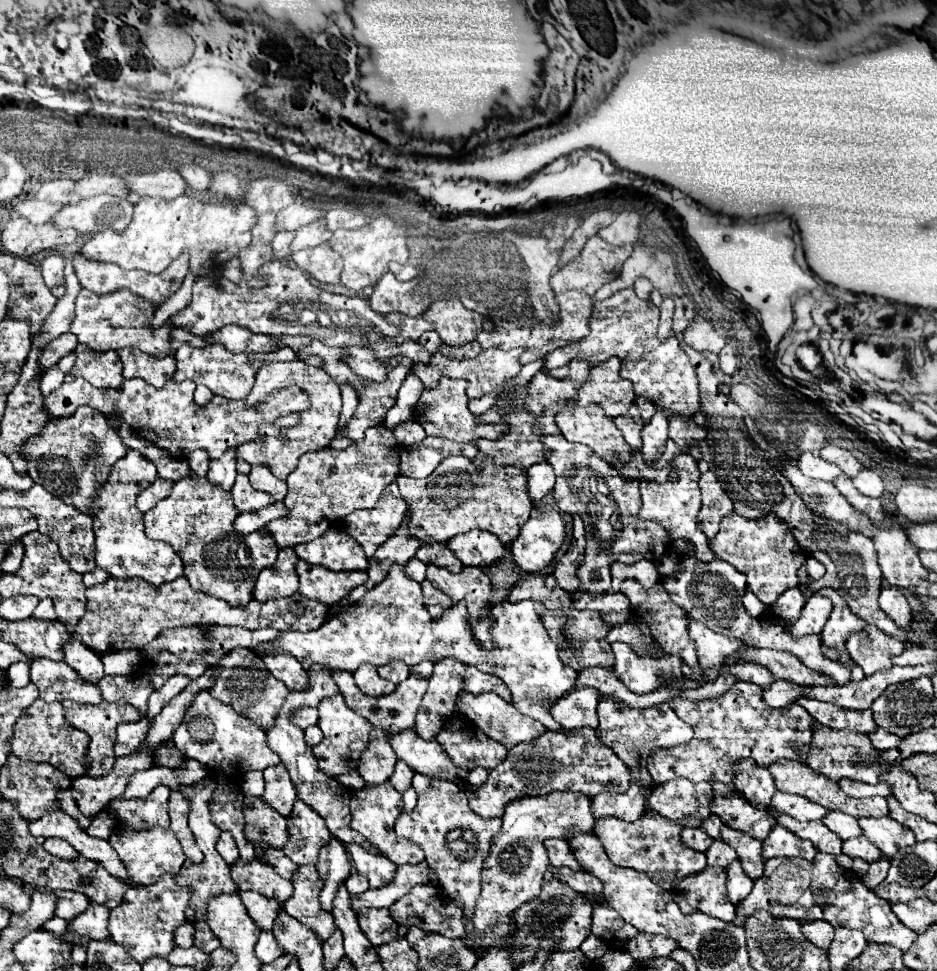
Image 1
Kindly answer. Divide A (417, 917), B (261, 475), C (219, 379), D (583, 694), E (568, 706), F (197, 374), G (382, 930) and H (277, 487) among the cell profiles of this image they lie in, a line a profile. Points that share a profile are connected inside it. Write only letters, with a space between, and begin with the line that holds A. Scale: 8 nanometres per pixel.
A
B H
C F
D E
G

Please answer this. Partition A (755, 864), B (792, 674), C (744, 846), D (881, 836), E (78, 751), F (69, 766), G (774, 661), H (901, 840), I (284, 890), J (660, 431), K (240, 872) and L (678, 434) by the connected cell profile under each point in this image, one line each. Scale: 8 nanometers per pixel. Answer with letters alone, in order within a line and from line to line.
A C
B G
D H
E F
I K
J
L

